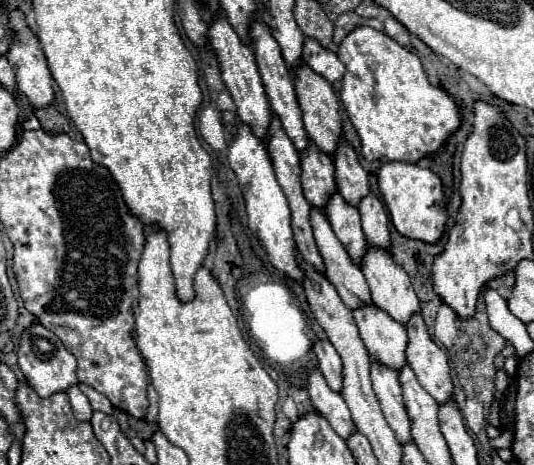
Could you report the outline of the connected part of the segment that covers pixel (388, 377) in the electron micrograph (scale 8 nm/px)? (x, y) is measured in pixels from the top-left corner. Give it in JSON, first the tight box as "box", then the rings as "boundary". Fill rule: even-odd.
{"box":[370,362,412,442],"boundary":[[[372,362],[370,372],[372,372],[372,388],[382,406],[386,422],[394,430],[398,442],[410,442],[412,440],[410,420],[408,420],[408,414],[404,408],[398,372],[380,362]]]}

